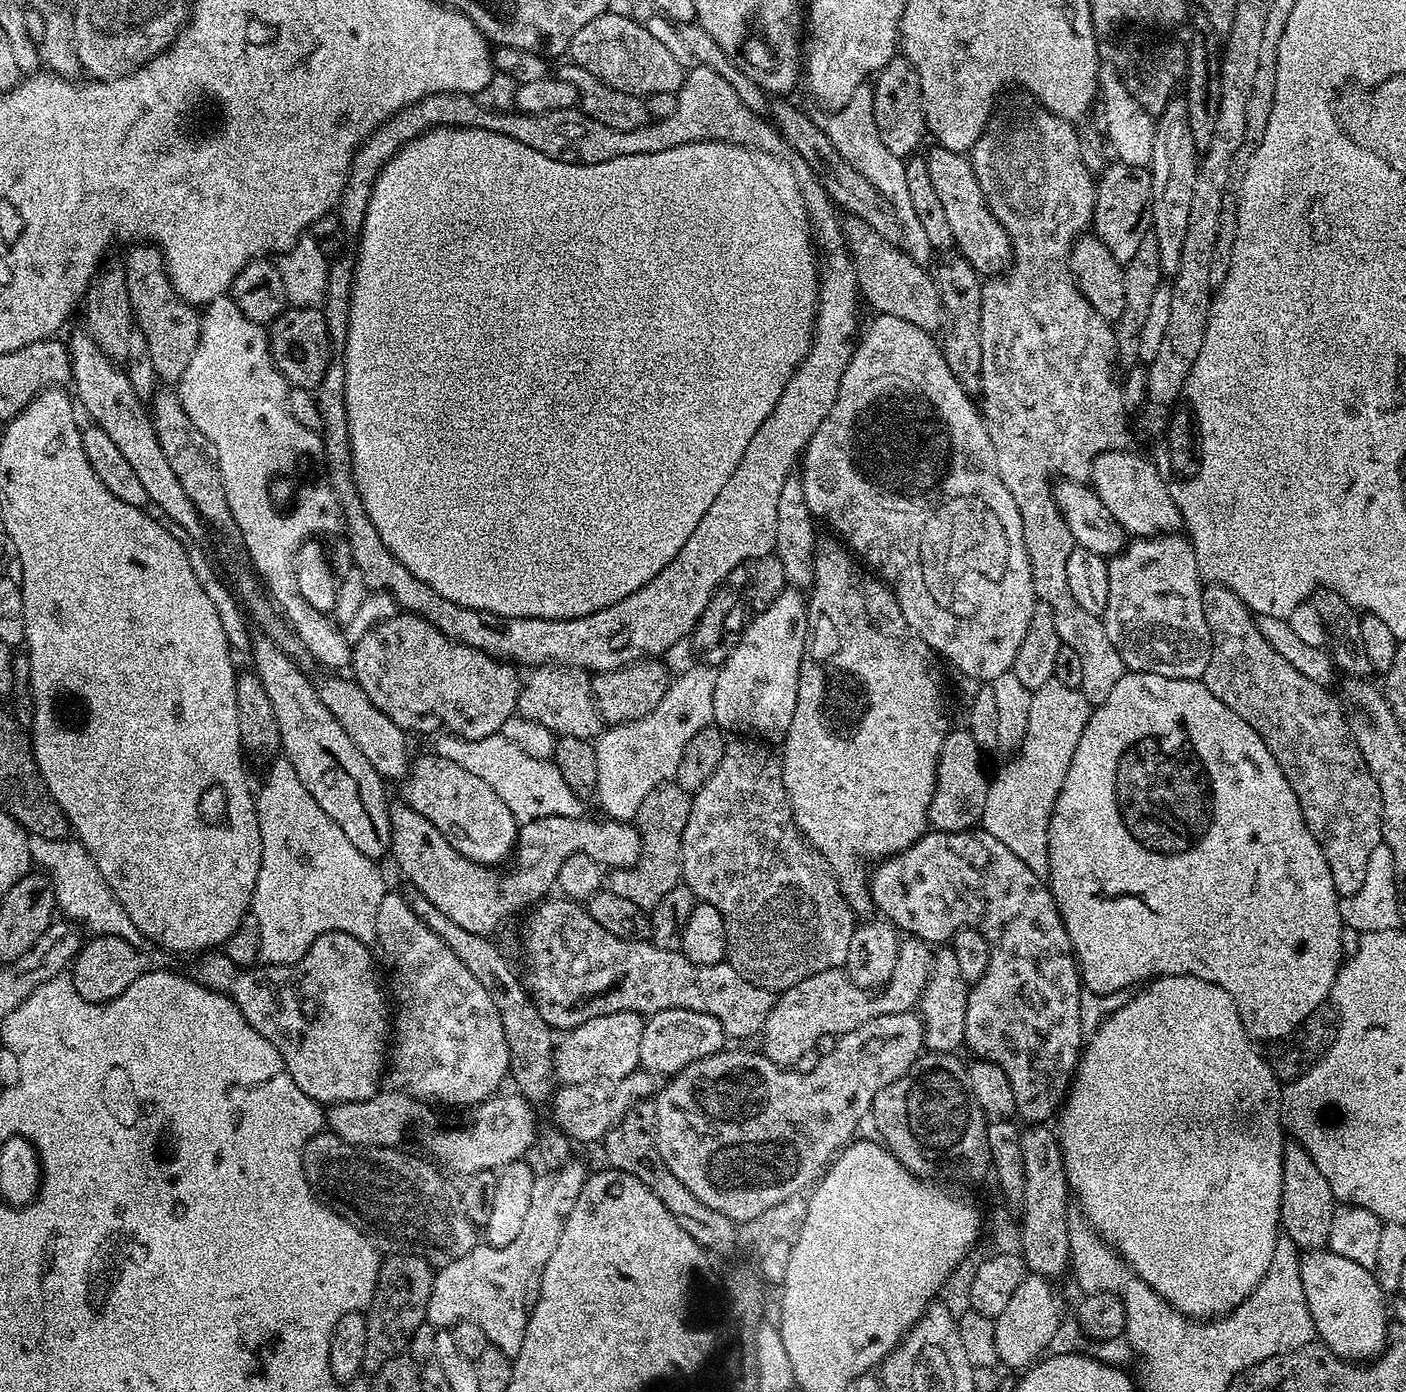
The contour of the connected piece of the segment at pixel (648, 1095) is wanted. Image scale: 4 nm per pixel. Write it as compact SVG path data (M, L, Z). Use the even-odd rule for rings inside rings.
M635 1068L630 1074L622 1078L609 1081L591 1080L581 1084L564 1084L557 1087L550 1107L554 1115L554 1123L568 1135L569 1140L603 1141L605 1134L612 1129L627 1112L632 1109L639 1100L652 1100L660 1095L666 1078L657 1072L651 1072L645 1068Z

